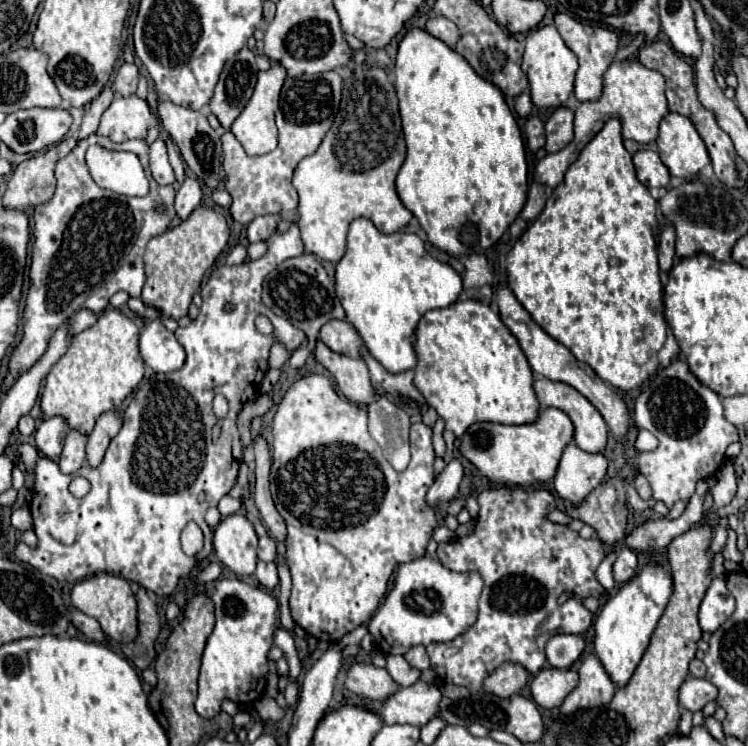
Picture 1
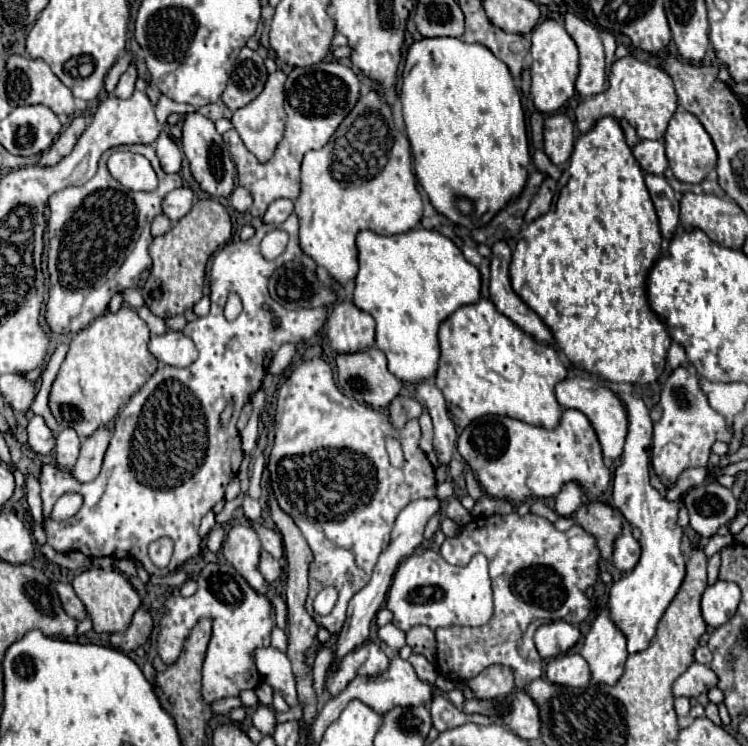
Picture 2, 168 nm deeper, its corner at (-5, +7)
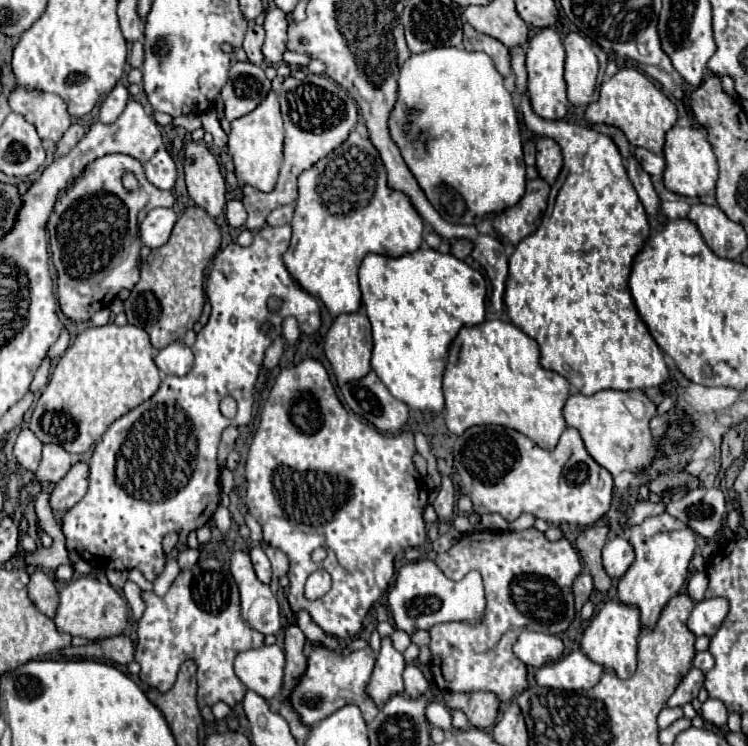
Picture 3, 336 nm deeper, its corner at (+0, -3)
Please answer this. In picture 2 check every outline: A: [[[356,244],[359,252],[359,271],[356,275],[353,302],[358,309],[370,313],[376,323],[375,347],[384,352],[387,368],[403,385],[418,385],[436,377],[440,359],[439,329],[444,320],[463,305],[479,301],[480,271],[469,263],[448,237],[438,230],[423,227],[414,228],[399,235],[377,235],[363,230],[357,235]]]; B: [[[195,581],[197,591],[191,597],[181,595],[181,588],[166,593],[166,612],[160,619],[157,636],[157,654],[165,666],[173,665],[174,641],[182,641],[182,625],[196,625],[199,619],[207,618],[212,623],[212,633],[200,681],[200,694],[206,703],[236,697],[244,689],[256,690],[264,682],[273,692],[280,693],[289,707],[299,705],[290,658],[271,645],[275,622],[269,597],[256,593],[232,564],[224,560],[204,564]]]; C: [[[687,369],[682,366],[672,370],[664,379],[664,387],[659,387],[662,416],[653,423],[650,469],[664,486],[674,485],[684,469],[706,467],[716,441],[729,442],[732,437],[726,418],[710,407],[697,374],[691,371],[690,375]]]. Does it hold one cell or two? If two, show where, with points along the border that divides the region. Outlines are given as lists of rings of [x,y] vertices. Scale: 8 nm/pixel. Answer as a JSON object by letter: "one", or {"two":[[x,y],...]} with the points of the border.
{"A":"one","B":{"two":[[270,643],[268,646],[257,647],[251,653],[255,668],[263,681]]},"C":"one"}

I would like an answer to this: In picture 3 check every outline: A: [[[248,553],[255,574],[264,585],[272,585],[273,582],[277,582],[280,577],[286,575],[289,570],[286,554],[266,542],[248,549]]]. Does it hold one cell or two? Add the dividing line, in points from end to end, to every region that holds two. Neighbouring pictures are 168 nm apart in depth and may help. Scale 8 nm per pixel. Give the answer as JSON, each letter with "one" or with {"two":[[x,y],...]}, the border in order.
{"A":{"two":[[260,546],[260,549],[268,558],[271,567],[271,579],[273,581]]}}

